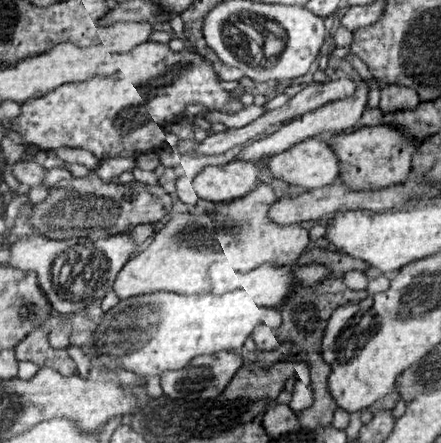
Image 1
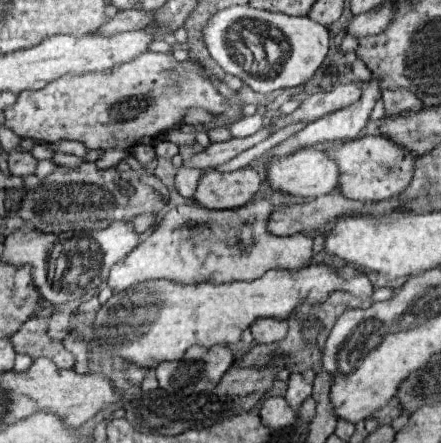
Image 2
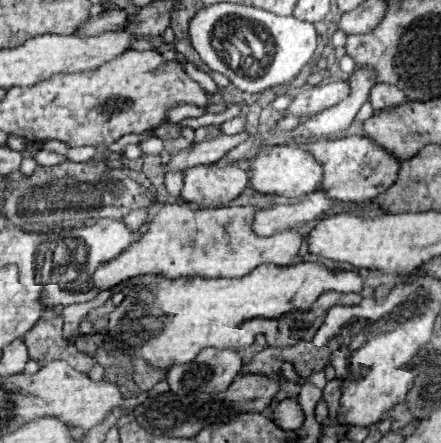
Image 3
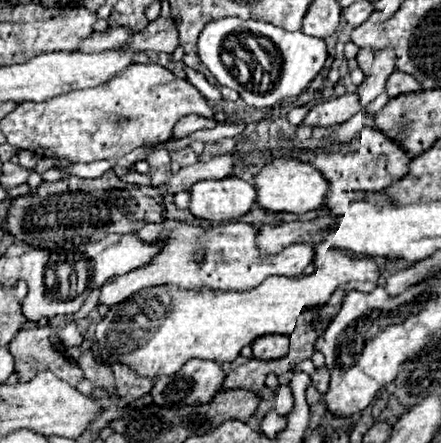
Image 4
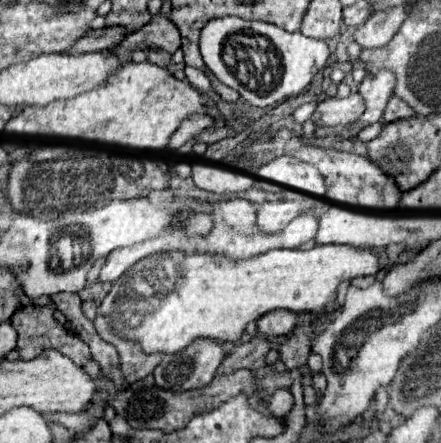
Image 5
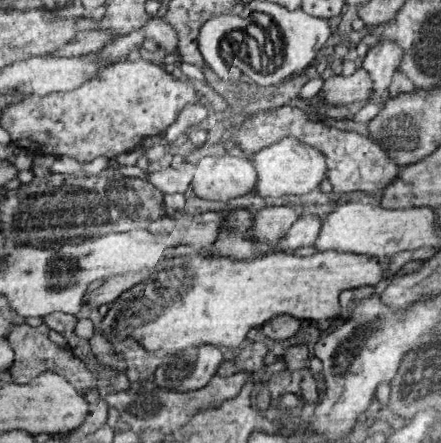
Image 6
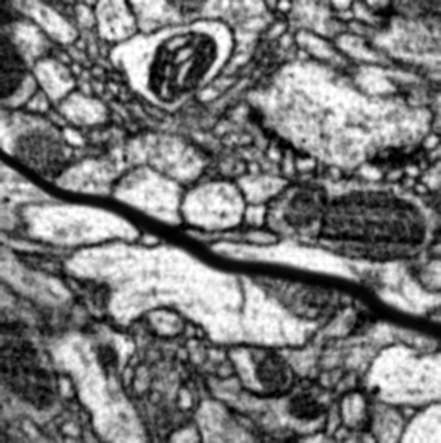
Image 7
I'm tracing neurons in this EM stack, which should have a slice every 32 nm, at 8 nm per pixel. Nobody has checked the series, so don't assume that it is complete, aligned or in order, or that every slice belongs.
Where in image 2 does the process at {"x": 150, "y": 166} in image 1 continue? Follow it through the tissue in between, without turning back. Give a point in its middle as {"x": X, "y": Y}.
{"x": 145, "y": 155}

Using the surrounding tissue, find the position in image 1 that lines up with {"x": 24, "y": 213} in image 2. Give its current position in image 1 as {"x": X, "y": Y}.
{"x": 28, "y": 222}

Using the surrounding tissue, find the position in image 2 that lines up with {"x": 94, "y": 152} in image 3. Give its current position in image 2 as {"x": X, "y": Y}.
{"x": 106, "y": 154}

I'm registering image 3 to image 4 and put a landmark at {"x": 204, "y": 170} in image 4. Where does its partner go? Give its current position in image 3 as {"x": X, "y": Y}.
{"x": 195, "y": 156}

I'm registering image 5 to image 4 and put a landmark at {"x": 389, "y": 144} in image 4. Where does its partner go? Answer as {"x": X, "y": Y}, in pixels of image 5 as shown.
{"x": 385, "y": 173}

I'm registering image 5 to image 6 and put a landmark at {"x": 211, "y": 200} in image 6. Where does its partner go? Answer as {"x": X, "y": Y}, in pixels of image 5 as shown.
{"x": 209, "y": 192}

